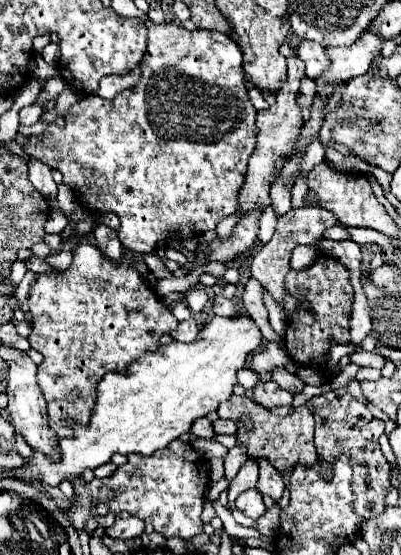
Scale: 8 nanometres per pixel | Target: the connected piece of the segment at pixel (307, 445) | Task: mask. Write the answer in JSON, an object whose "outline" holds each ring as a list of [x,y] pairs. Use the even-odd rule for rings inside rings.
{"outline":[[[231,394],[229,402],[223,402],[217,408],[217,414],[219,414],[219,418],[229,418],[229,420],[237,422],[237,426],[239,426],[237,442],[247,446],[249,458],[253,458],[253,460],[267,458],[279,470],[279,474],[283,474],[287,468],[295,466],[297,462],[301,462],[305,466],[317,462],[317,452],[315,452],[315,446],[313,446],[313,426],[315,426],[315,422],[313,422],[313,414],[311,414],[307,404],[295,408],[295,412],[289,414],[289,416],[276,416],[269,414],[267,409],[253,402],[245,394],[243,396]],[[243,414],[253,418],[253,428],[251,430],[245,430],[245,426],[239,422]]]}

